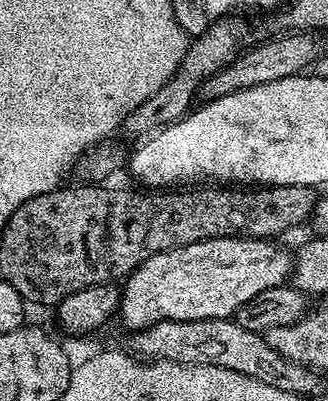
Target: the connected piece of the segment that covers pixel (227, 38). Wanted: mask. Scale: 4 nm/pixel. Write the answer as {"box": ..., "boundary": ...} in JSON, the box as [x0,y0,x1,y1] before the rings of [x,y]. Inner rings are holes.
{"box":[123,17,249,137],"boundary":[[[241,17],[221,19],[215,25],[208,27],[204,33],[196,36],[190,42],[177,72],[165,82],[163,89],[159,89],[159,93],[147,97],[147,101],[143,101],[143,105],[139,105],[139,109],[135,109],[124,119],[123,131],[129,135],[145,137],[150,133],[160,131],[162,127],[168,127],[169,124],[177,122],[187,114],[194,106],[193,95],[195,99],[201,84],[212,77],[220,67],[228,67],[242,50],[243,44],[241,42],[244,41],[249,27],[243,20],[237,18]]]}

